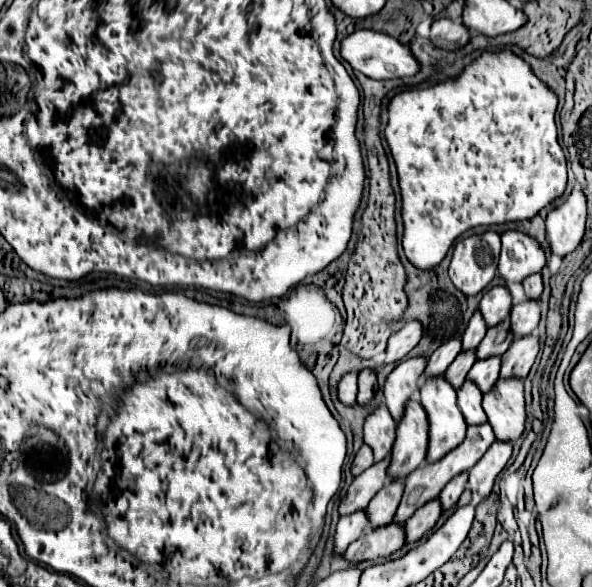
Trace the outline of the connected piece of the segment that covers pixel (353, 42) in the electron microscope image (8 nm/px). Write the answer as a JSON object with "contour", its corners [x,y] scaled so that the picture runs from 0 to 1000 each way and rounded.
{"contour":[[[606,49],[606,53],[596,53],[593,60],[586,60],[576,70],[573,90],[600,121],[610,121],[613,128],[620,128],[627,135],[694,131],[694,128],[701,128],[708,121],[708,107],[694,94],[691,80],[677,77],[671,66],[664,66],[664,63],[650,60],[650,56],[627,53],[627,49]]]}

